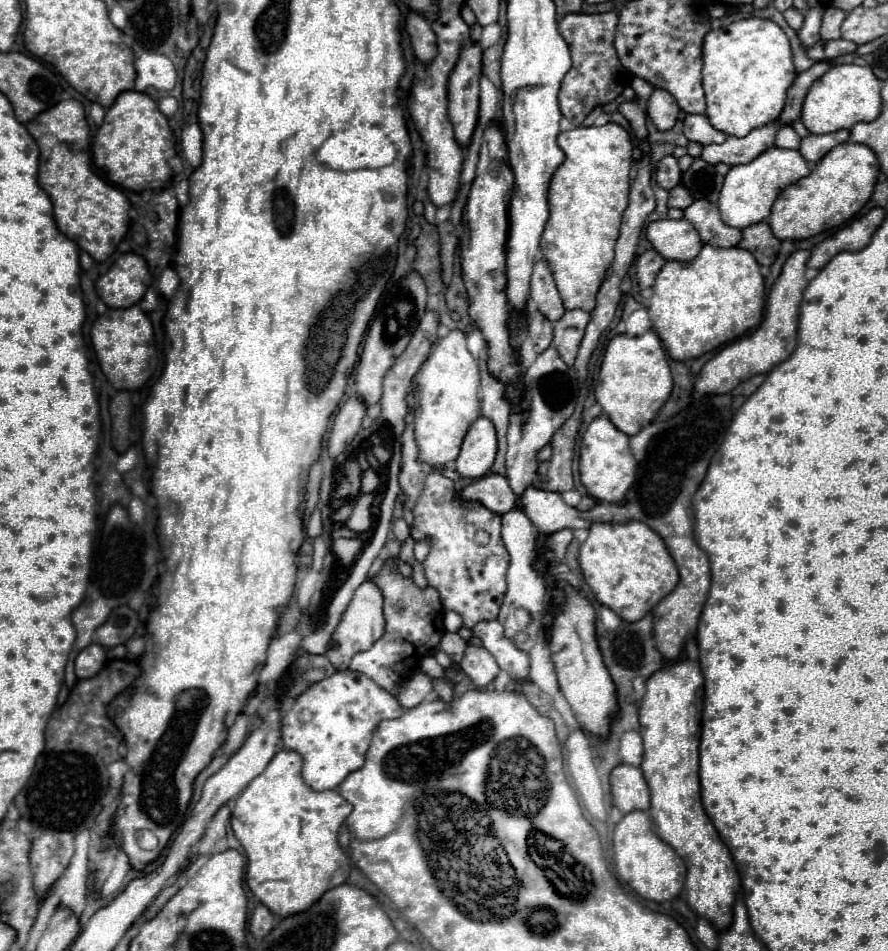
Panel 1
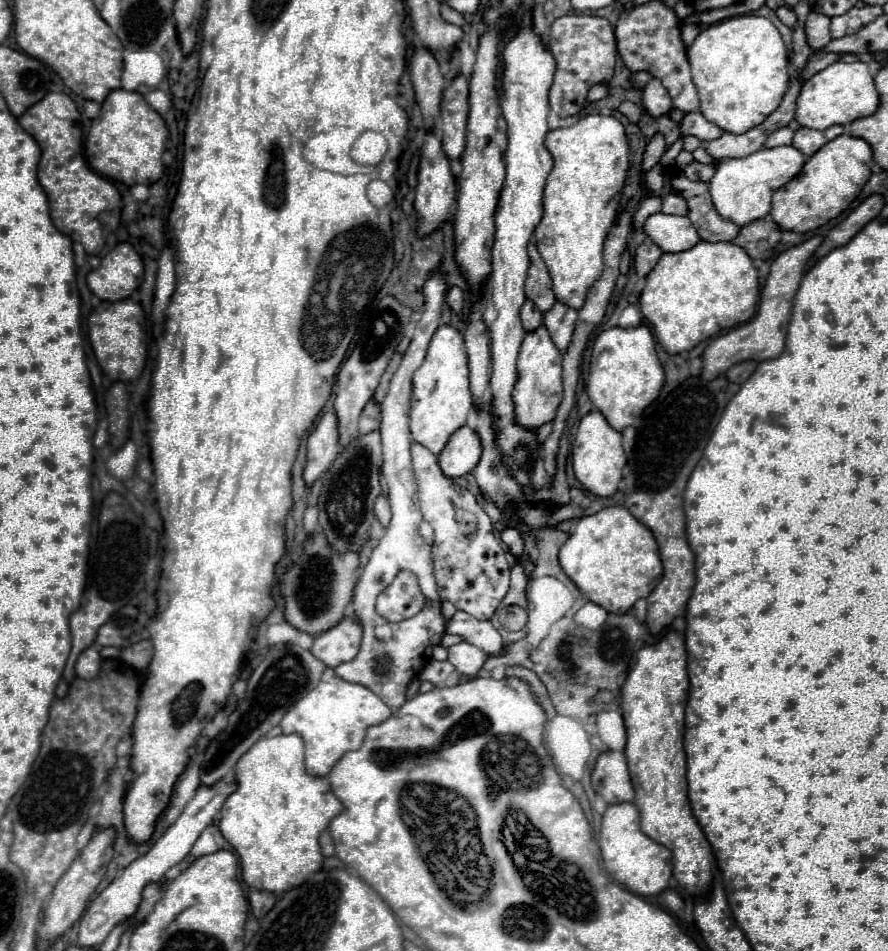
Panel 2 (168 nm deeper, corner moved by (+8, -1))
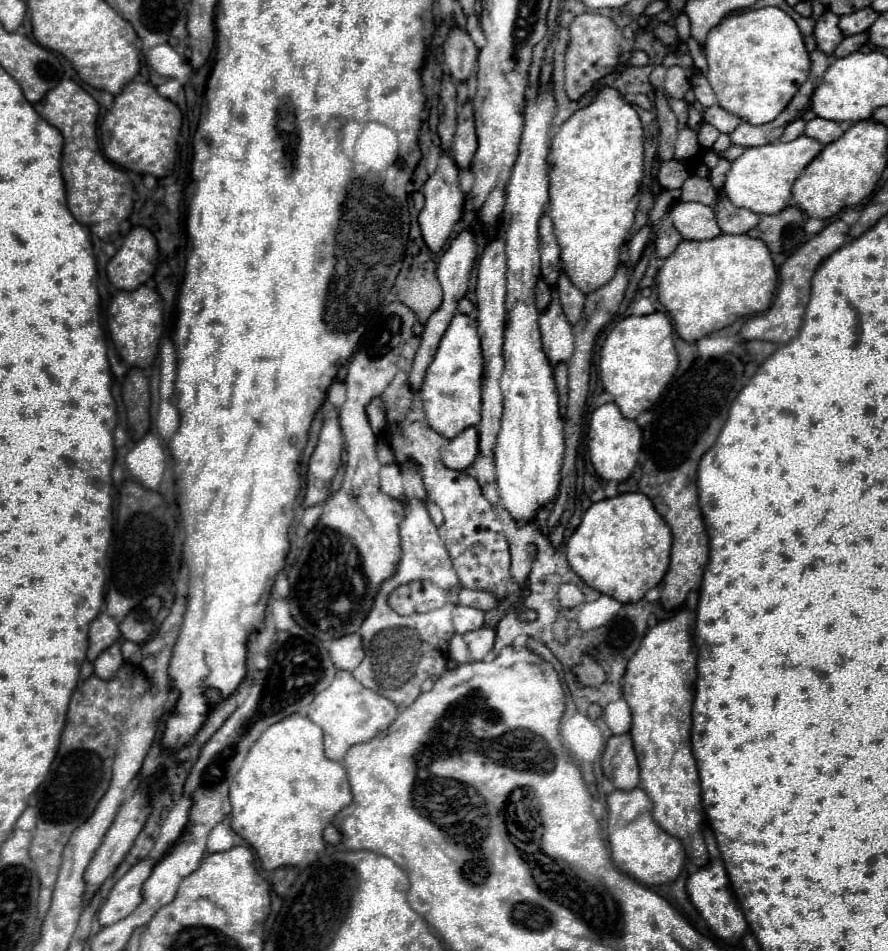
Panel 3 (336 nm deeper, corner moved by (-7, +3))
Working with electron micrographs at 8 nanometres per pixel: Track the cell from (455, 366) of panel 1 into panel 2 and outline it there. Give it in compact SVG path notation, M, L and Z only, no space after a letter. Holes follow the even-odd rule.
M439 326L433 334L425 362L417 368L413 376L413 394L411 394L411 436L415 442L429 448L433 454L439 454L449 436L465 426L467 414L473 408L473 396L469 392L469 368L465 342L457 328Z

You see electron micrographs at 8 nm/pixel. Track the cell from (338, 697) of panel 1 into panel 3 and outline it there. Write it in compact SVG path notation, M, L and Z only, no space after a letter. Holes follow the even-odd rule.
M338 670L332 684L318 692L308 706L308 718L324 732L324 752L330 760L342 760L350 746L368 742L384 732L398 716L398 706L386 696L364 688L350 672Z

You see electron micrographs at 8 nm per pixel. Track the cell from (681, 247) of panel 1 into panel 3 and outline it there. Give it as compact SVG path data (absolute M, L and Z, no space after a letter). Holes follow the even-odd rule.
M678 202L672 206L670 216L674 228L682 234L684 240L710 240L722 234L710 206L698 202Z

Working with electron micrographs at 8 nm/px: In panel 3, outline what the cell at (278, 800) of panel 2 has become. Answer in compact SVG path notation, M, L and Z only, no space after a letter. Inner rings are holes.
M302 714L270 726L230 784L232 830L258 854L264 870L308 868L326 850L324 828L352 802L346 770L324 756L322 730Z

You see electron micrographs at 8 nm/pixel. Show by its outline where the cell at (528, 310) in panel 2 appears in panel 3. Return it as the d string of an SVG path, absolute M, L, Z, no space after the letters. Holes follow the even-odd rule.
M540 280L538 286L536 286L536 308L540 312L544 312L548 308L548 304L550 304L550 298L552 298L550 296L550 286L544 280Z

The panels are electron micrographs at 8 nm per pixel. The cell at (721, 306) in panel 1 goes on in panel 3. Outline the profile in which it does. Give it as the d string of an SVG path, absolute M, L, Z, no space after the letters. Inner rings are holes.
M720 234L712 240L682 240L672 256L664 260L656 276L660 304L670 314L678 336L686 342L714 334L738 318L766 312L778 283L770 250L758 238L746 234Z

